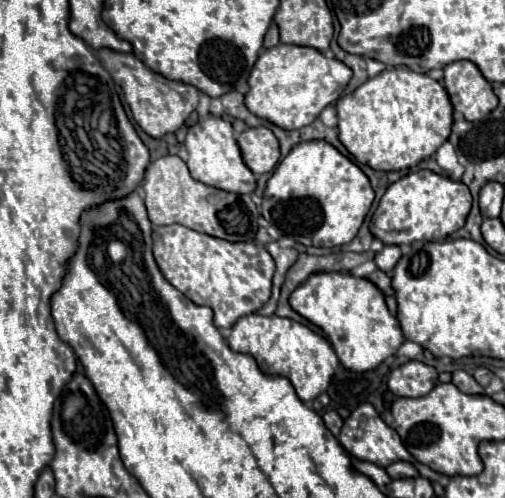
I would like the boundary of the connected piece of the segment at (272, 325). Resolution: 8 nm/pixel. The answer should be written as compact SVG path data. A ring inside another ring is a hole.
M252 313L238 319L238 323L232 327L232 335L228 337L228 345L232 351L250 353L264 373L290 379L300 401L312 401L320 393L324 393L338 367L338 357L324 337L302 323L282 319L278 315L262 317L258 313Z

